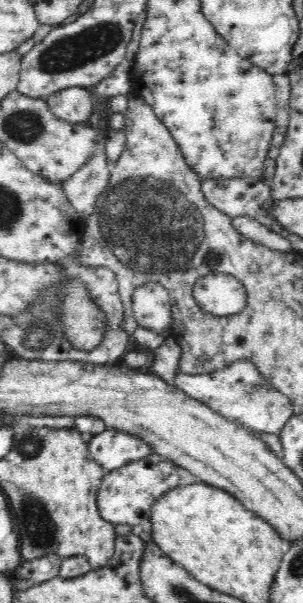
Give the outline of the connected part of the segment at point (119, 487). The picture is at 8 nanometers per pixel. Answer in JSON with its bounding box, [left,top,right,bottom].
[96,452,180,533]

